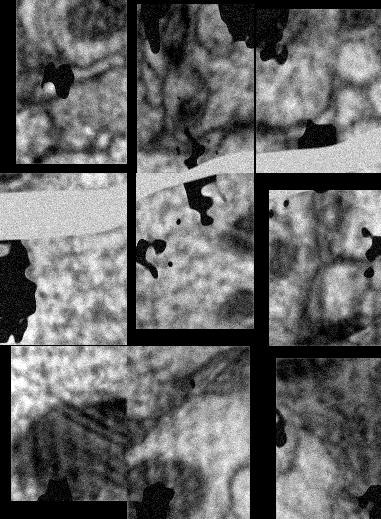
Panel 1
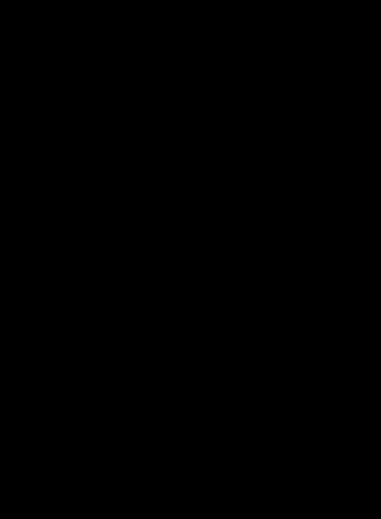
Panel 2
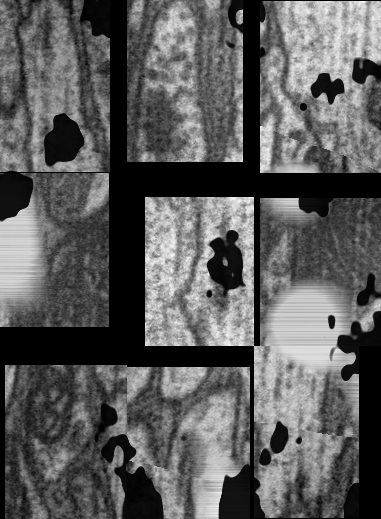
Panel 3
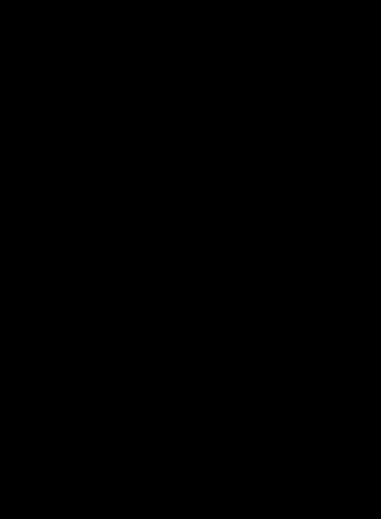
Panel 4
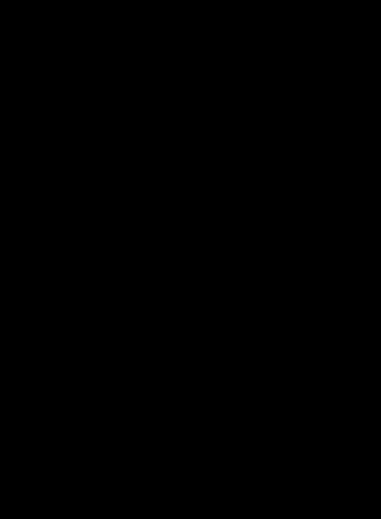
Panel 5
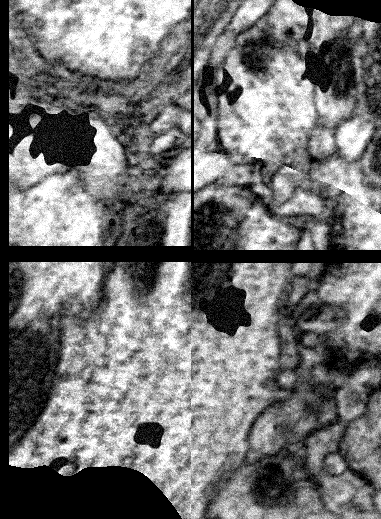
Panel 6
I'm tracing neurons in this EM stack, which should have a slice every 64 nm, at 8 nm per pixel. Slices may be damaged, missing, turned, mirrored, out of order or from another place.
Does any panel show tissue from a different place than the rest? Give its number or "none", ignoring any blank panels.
3

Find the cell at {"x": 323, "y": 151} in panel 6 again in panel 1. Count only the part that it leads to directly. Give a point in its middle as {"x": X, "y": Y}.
{"x": 352, "y": 104}

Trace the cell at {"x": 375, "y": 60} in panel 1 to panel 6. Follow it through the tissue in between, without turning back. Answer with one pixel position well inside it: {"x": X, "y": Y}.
{"x": 353, "y": 137}

